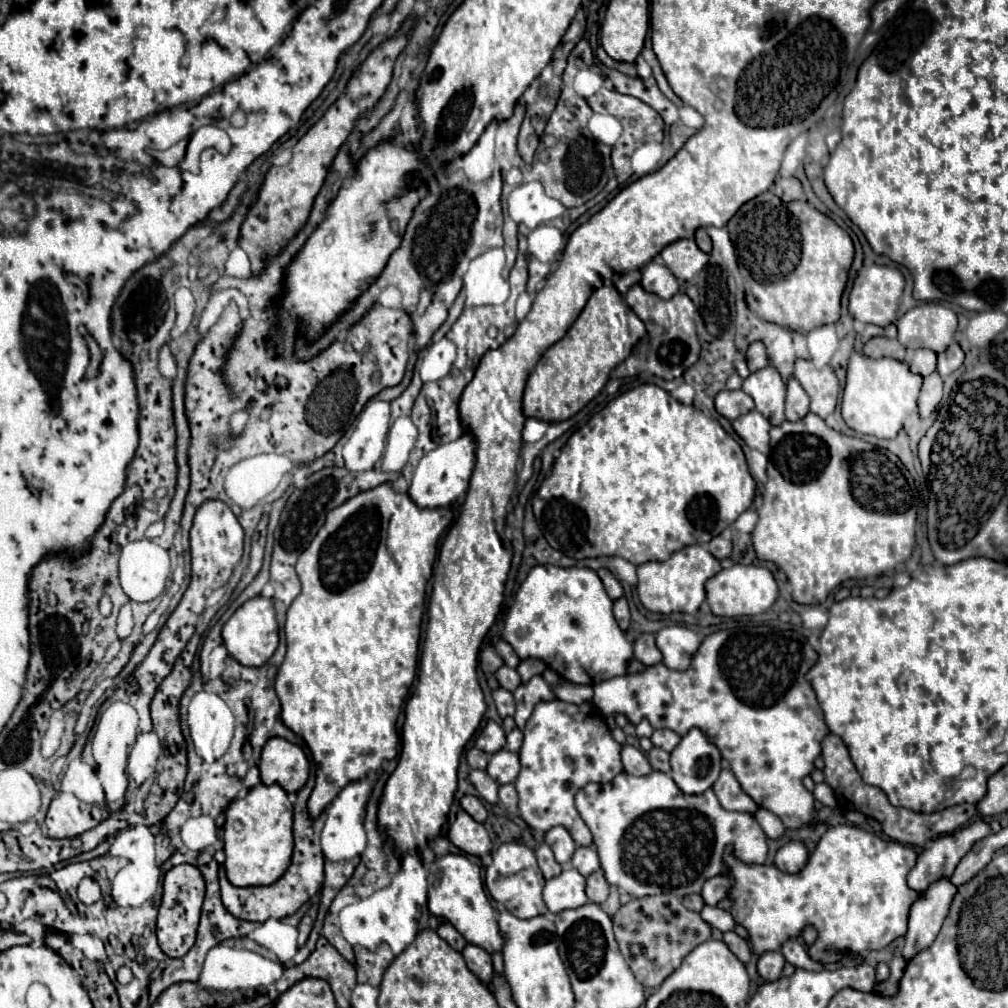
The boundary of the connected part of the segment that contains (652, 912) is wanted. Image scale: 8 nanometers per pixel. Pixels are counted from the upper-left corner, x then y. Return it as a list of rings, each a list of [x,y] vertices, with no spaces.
[[[675,895],[631,899],[615,913],[613,931],[619,949],[637,981],[653,989],[657,989],[681,965],[689,951],[711,939],[711,925],[705,923],[697,911],[689,911]]]

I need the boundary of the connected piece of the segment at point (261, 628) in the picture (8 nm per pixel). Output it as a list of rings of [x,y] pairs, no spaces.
[[[261,595],[243,603],[223,625],[223,645],[227,647],[229,655],[237,659],[241,665],[249,665],[249,667],[263,665],[275,653],[277,643],[279,643],[279,635],[277,635],[275,607],[271,599],[265,599]]]

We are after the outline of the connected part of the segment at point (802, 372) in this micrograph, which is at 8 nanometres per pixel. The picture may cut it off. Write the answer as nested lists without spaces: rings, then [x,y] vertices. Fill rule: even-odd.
[[[797,359],[795,379],[803,385],[803,389],[811,399],[811,413],[825,419],[835,411],[839,397],[839,381],[831,367],[817,369],[811,361]]]

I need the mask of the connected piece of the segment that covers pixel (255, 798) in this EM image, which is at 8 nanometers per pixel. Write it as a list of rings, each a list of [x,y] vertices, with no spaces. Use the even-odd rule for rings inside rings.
[[[255,785],[243,799],[235,799],[225,809],[223,851],[227,879],[235,887],[263,887],[275,883],[289,867],[293,855],[293,805],[277,785]]]

